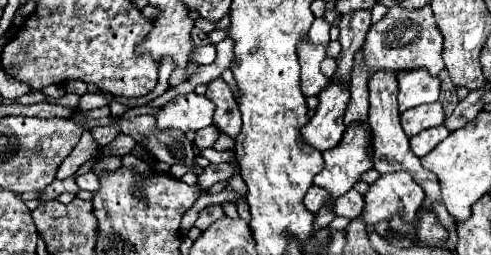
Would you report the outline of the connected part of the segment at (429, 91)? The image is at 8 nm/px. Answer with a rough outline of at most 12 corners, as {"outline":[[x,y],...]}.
{"outline":[[426,70],[398,74],[398,112],[438,100]]}

